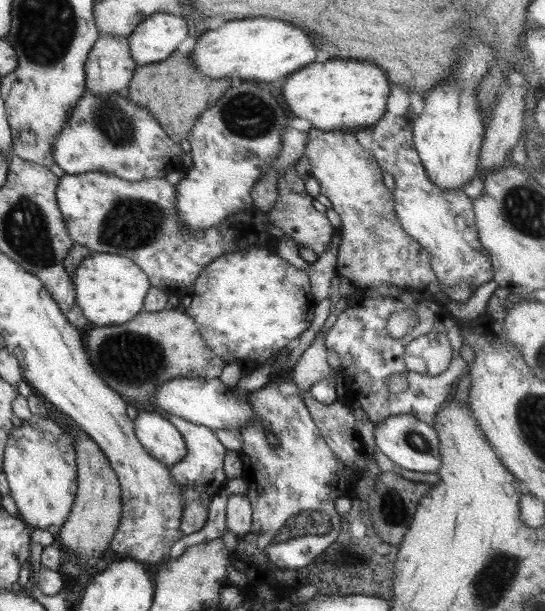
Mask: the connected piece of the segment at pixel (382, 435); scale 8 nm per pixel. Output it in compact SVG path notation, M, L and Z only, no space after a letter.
M397 414L397 416L385 418L381 423L375 425L374 436L376 448L389 457L397 467L423 472L423 474L436 473L441 468L439 435L437 435L435 427L413 415Z

